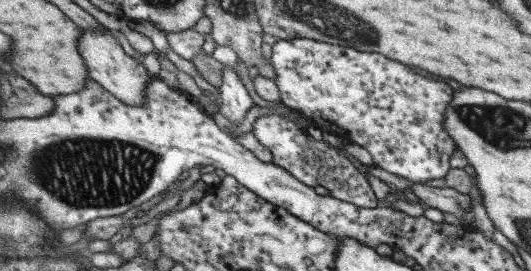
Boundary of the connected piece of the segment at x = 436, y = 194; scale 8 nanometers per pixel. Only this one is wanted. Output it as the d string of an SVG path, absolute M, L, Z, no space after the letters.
M414 183L409 189L426 207L436 208L442 213L447 212L459 217L471 208L470 196L456 192L450 187L436 188L426 186L424 183Z

